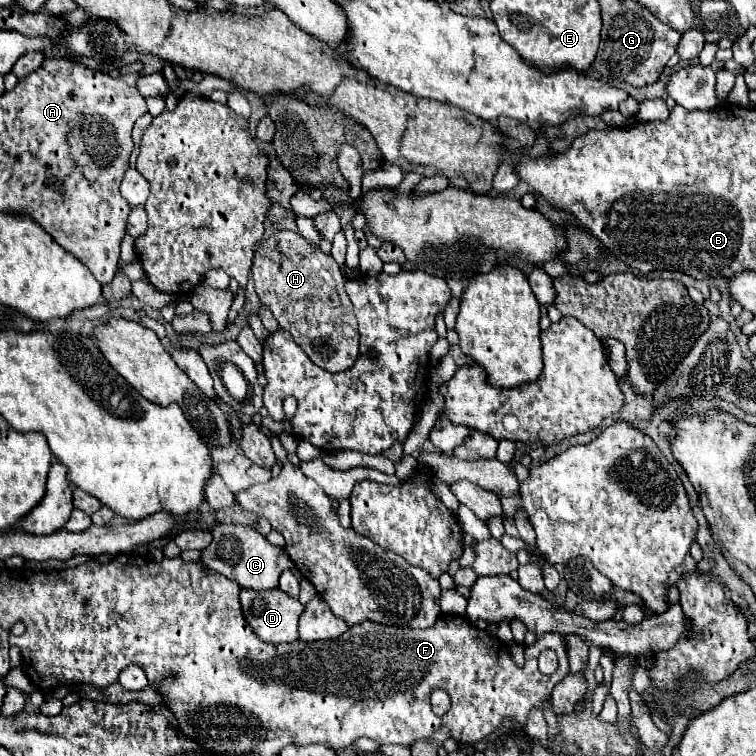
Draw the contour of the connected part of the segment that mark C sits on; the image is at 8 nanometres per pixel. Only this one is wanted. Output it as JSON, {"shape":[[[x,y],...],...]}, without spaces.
{"shape":[[[216,524],[212,528],[212,544],[202,550],[202,562],[214,570],[224,574],[226,578],[238,582],[242,588],[252,590],[268,590],[278,588],[278,578],[284,570],[292,570],[294,562],[284,552],[284,548],[270,544],[256,528],[236,526],[236,524]]]}

